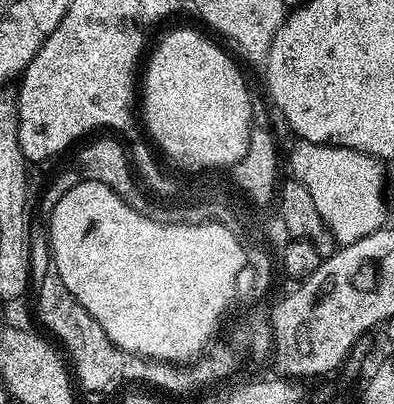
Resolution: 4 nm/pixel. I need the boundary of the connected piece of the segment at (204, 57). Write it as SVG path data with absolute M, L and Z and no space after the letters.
M176 28L156 49L151 52L146 60L146 67L142 72L142 108L144 104L144 120L152 124L152 132L158 133L158 138L163 147L168 148L169 153L181 156L184 161L191 164L228 164L235 156L240 156L242 142L248 138L248 110L254 104L254 98L248 93L248 84L244 81L244 76L240 73L240 68L215 44L215 39L207 40L200 32L195 32L192 28Z

